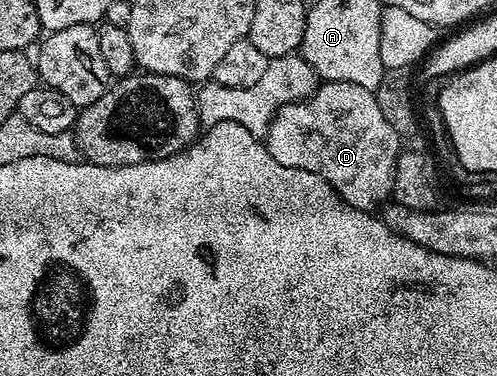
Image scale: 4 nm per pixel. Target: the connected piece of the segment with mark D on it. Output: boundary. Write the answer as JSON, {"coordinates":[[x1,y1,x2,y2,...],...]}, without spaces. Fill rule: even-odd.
{"coordinates":[[323,81,310,97,280,107,265,134,269,155,273,155,277,163,321,175,321,179,330,183,341,200,354,209,364,211,378,210,392,196,395,164,401,152,399,141,401,134,389,127,389,119,385,119,374,92,365,87,357,87,357,83,340,81]]}

